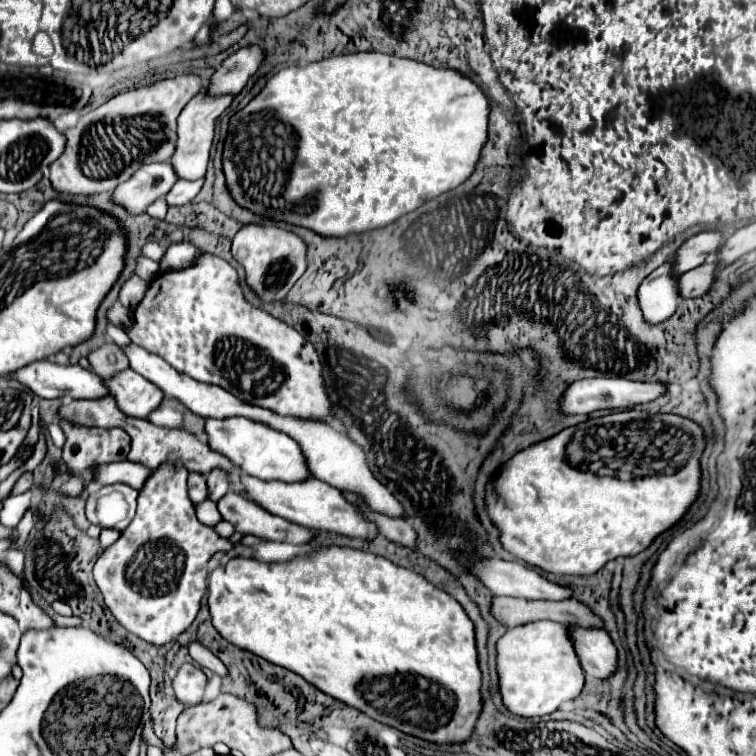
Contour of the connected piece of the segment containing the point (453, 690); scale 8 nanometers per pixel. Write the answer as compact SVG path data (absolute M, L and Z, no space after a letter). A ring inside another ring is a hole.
M324 547L316 553L312 553L312 557L296 557L288 563L270 563L270 565L256 561L256 559L234 557L226 565L220 565L210 573L208 605L210 605L212 623L226 641L274 663L274 665L286 667L286 669L302 675L308 683L312 683L320 691L328 693L330 697L334 697L350 707L356 707L358 711L366 713L368 717L372 717L384 725L390 725L402 733L414 735L418 739L424 739L424 741L430 741L436 745L464 743L474 733L478 715L482 713L482 695L480 695L482 673L478 667L474 623L470 621L470 617L466 615L462 605L458 605L458 601L452 599L452 595L430 585L426 579L422 579L422 575L418 575L410 569L398 567L378 555L370 555L366 551L348 549L348 547Z

